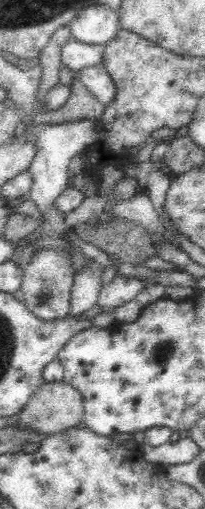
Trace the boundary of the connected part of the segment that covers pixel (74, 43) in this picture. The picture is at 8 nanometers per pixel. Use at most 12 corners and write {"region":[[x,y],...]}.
{"region":[[72,35],[60,46],[60,63],[73,72],[102,65],[102,47]]}

